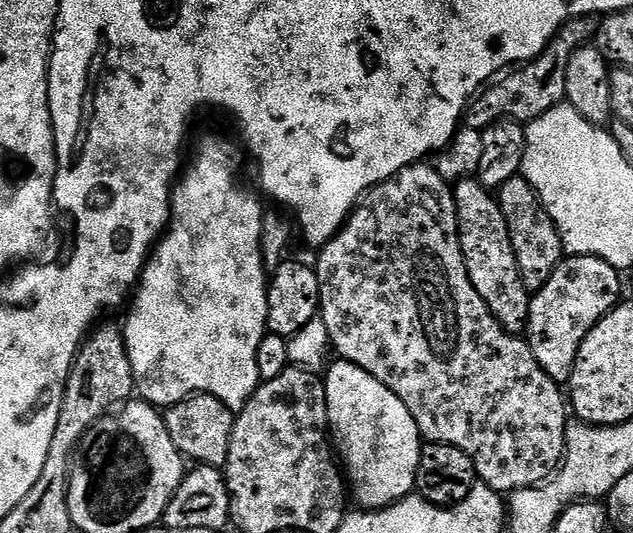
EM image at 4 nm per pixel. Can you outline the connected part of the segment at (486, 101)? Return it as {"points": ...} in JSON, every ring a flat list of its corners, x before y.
{"points":[[588,18,569,20,537,60,528,61,523,65,522,70,509,71,503,78,497,79,491,86,485,87,469,103,463,123,467,127,483,133,484,129,500,120,517,122,537,120,542,114,546,114,546,110,565,103,566,66,570,62,570,54,574,54,574,50,585,47,593,39,594,24,592,23,593,21]]}

